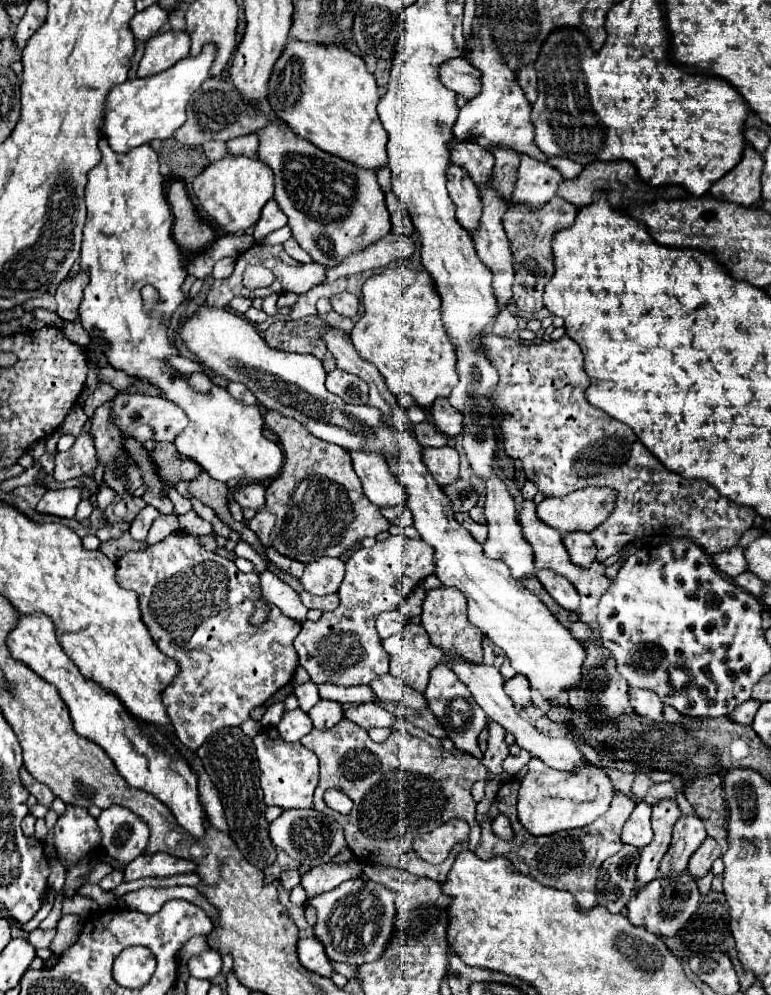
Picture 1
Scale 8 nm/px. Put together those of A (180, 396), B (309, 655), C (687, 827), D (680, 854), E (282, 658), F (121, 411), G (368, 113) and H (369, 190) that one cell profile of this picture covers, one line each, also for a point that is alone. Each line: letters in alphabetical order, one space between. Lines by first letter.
A
B
C D
E
F
G
H

